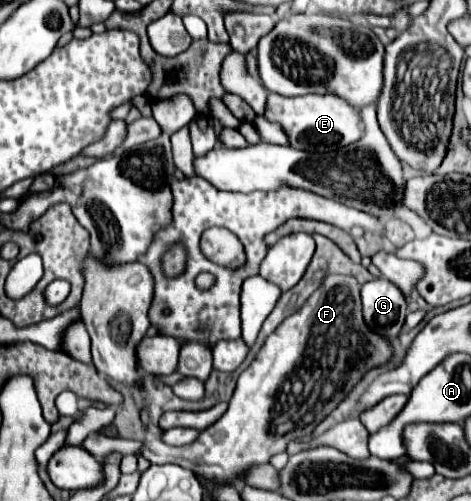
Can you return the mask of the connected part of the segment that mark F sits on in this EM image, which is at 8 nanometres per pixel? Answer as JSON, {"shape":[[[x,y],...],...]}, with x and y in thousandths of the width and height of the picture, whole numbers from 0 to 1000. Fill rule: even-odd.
{"shape":[[[699,549],[682,577],[622,629],[614,629],[584,665],[575,665],[546,705],[541,721],[507,749],[499,784],[486,800],[478,828],[448,852],[423,864],[406,888],[363,892],[338,876],[312,880],[299,908],[321,924],[376,924],[397,932],[444,960],[495,960],[541,924],[567,924],[580,908],[605,900],[605,888],[635,872],[656,872],[665,856],[737,792],[737,784],[771,756],[783,737],[822,729],[834,717],[830,677],[788,665],[766,625],[762,581],[766,569],[754,553]]]}

